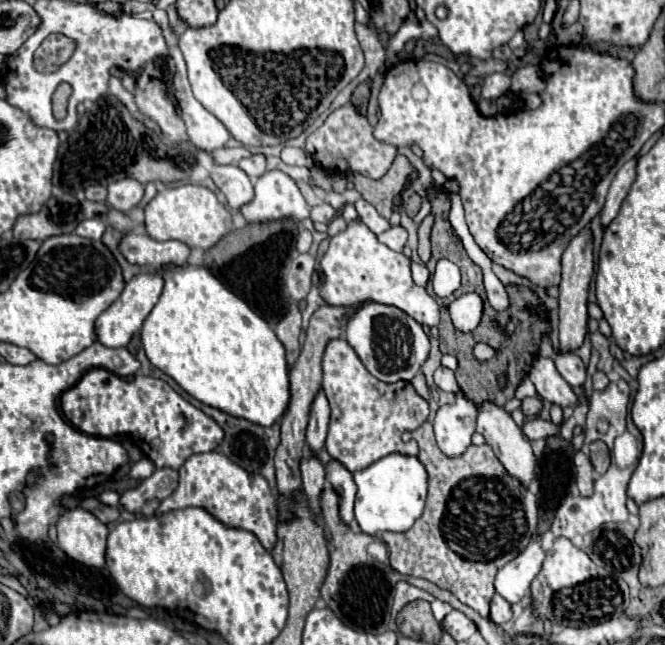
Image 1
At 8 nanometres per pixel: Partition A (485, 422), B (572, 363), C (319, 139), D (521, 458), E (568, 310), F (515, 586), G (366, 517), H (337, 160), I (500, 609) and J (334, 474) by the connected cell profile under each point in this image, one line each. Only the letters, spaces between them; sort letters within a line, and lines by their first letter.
A D
B
C H
E
F
G
I
J

